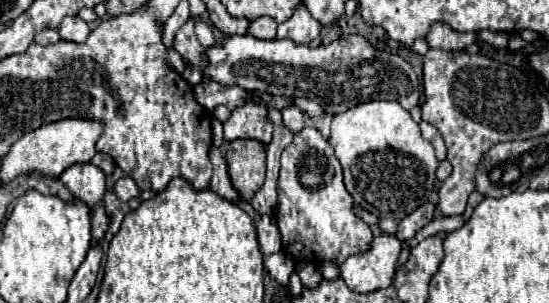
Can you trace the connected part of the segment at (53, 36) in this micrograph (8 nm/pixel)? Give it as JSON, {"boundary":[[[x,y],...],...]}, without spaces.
{"boundary":[[[41,30],[37,36],[35,36],[35,42],[37,44],[43,44],[43,46],[47,46],[47,44],[53,44],[53,42],[59,42],[59,32],[57,30]]]}

